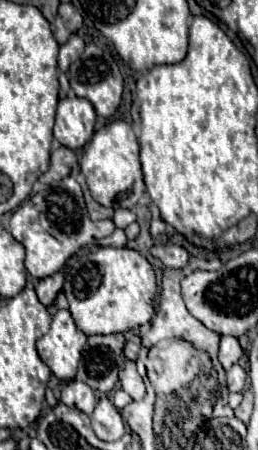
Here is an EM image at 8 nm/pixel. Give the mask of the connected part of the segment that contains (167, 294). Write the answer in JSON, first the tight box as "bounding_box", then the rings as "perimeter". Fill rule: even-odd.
{"bounding_box":[147,257,234,418],"perimeter":[[[189,257],[189,265],[187,265],[185,269],[165,269],[165,271],[163,271],[163,285],[161,285],[159,315],[155,315],[155,319],[151,321],[151,329],[149,329],[149,333],[147,333],[147,339],[149,339],[151,343],[155,343],[155,339],[159,339],[159,337],[169,337],[169,335],[173,335],[173,337],[183,337],[183,339],[191,341],[195,347],[207,349],[207,353],[209,353],[209,357],[211,357],[213,366],[218,374],[218,383],[221,385],[218,399],[213,407],[212,418],[229,416],[234,413],[233,409],[227,404],[227,394],[222,392],[222,390],[226,390],[226,387],[222,386],[226,385],[226,372],[218,360],[221,335],[217,335],[215,331],[209,331],[201,321],[197,321],[197,319],[187,311],[187,307],[183,305],[183,299],[181,299],[179,283],[181,283],[181,279],[183,279],[185,275],[188,275],[189,271],[193,271],[193,269],[217,271],[221,267],[222,262],[218,257],[211,259]]]}

